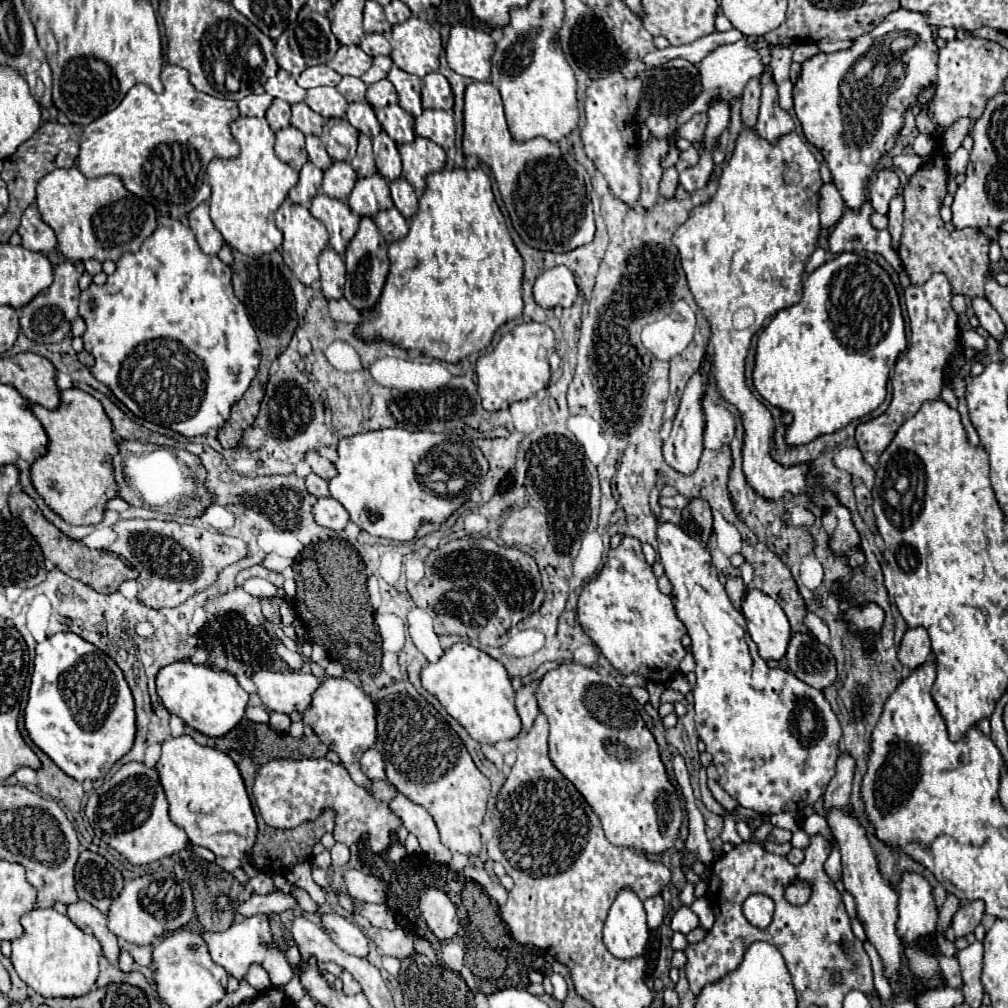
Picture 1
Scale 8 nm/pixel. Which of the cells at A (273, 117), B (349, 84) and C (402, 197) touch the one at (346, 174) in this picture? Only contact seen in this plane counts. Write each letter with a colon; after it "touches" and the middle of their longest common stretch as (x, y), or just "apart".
A: apart
B: apart
C: apart

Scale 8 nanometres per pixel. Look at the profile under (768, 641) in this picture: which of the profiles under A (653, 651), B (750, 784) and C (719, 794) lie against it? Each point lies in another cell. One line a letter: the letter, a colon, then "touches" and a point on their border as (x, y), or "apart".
A: apart
B: touches (750, 636)
C: apart

